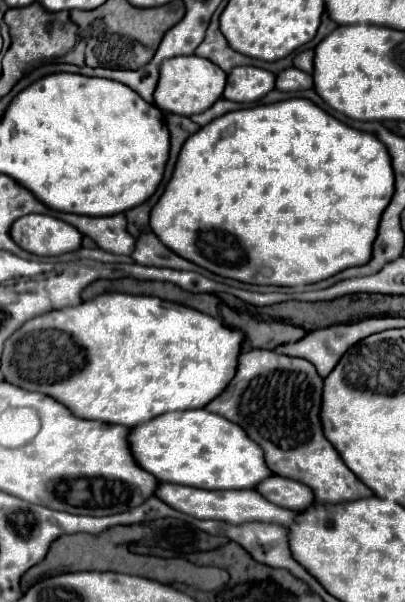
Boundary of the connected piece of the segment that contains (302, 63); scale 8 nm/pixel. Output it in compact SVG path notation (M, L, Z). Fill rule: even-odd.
M311 48L299 52L293 60L293 66L297 66L303 72L313 72L313 56L315 56L315 52Z

